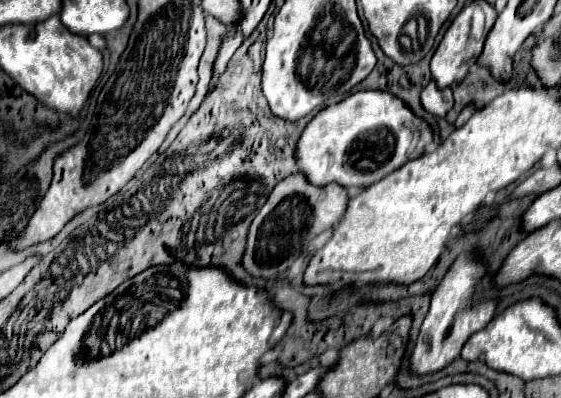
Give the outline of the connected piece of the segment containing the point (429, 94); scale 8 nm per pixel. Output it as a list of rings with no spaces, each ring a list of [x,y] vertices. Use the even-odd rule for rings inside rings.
[[[430,81],[422,91],[422,107],[432,113],[434,117],[446,117],[446,113],[452,109],[452,89],[438,89],[434,81]]]

